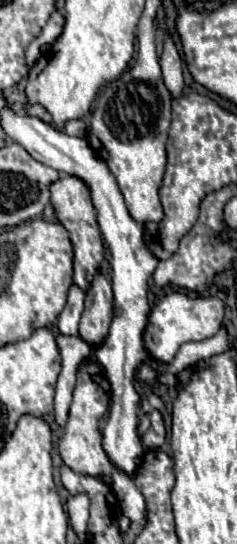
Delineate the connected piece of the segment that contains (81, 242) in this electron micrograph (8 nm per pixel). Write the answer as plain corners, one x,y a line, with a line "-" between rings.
61,175
55,183
49,187
51,191
51,207
55,209
55,215
59,223
69,231
71,243
73,243
73,281
87,291
87,287
93,281
93,273
101,267
103,261
103,241
99,235
99,225
97,225
97,211
91,201
91,191
83,183
83,179
73,177
73,175

